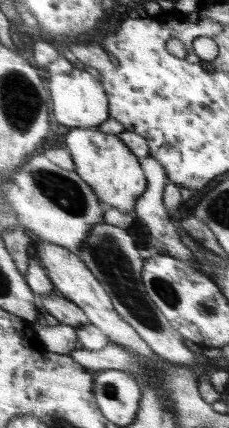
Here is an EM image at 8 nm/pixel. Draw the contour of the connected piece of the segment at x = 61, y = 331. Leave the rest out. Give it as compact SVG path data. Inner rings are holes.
M43 319L36 320L33 327L46 351L68 355L69 352L75 349L78 341L77 327L60 322L58 325L51 325L48 322L45 323Z

